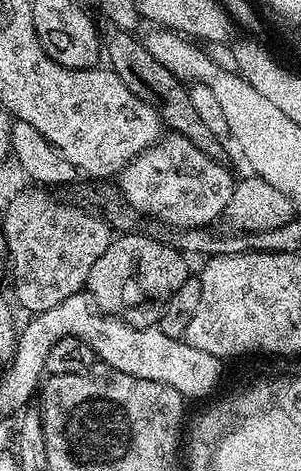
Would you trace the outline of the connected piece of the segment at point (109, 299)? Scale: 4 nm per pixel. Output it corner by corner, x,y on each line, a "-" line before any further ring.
120,234
113,239
112,244
106,250
98,262
90,269
86,291
90,297
91,303
95,304
101,312
105,314
119,314
129,324
137,326
153,319
154,313
159,309
172,295
182,282
186,282
190,275
190,269
185,257
182,255
179,247
163,244
160,240
155,240
152,236
140,236
141,234

